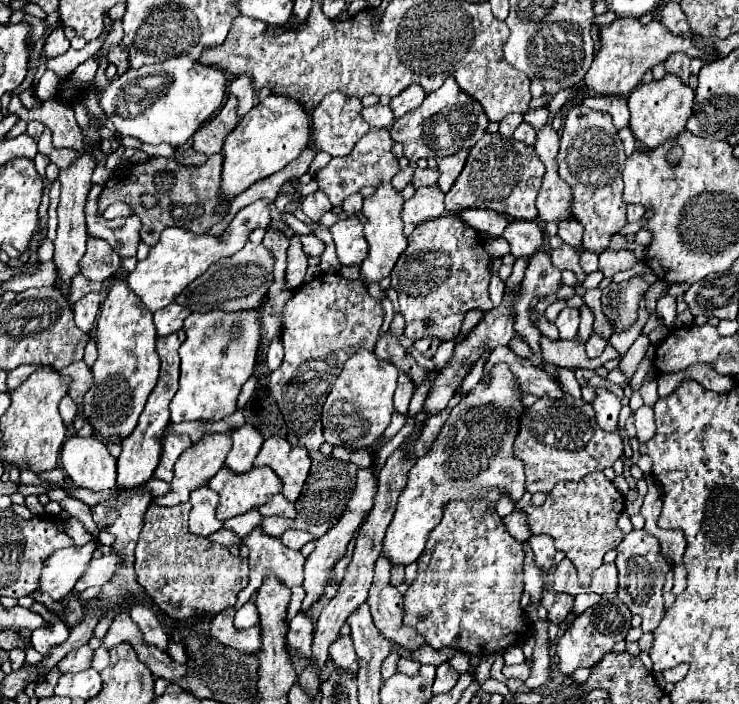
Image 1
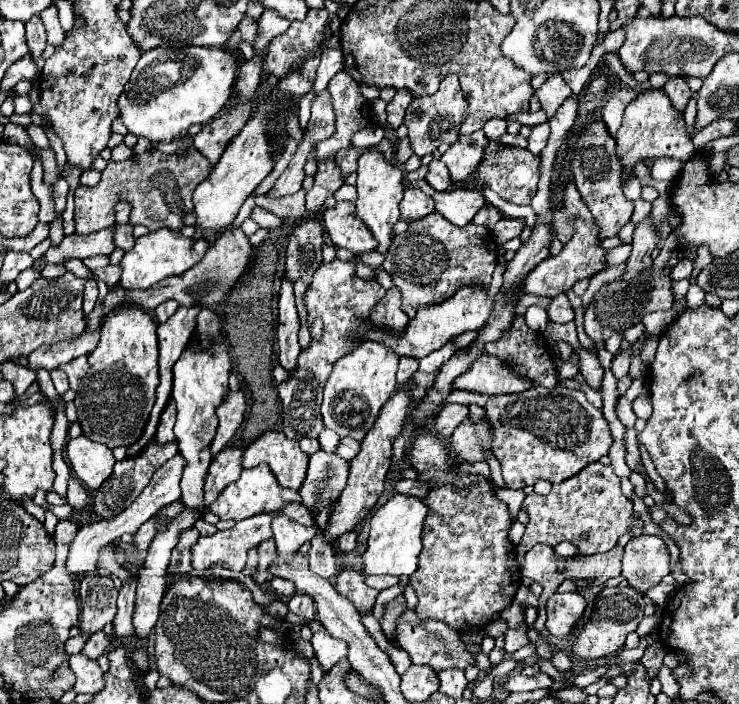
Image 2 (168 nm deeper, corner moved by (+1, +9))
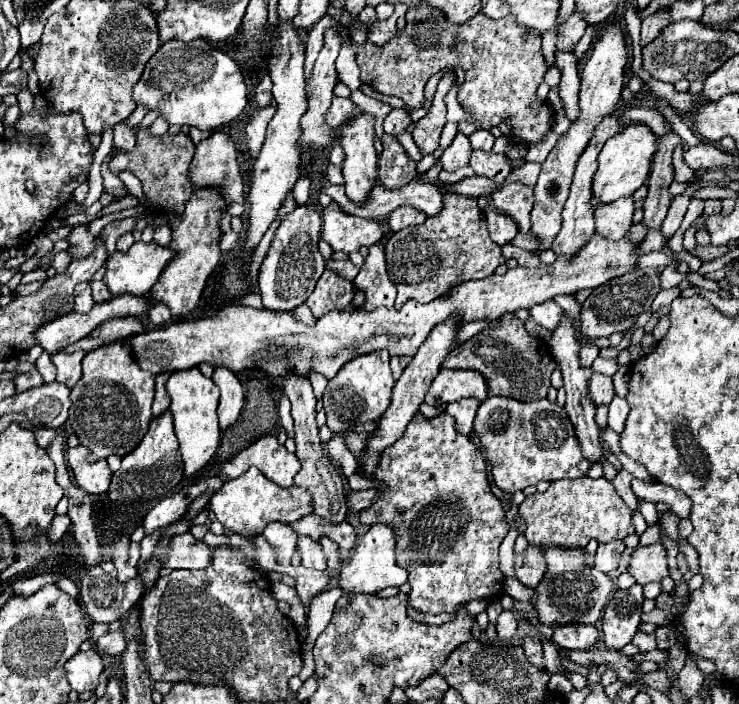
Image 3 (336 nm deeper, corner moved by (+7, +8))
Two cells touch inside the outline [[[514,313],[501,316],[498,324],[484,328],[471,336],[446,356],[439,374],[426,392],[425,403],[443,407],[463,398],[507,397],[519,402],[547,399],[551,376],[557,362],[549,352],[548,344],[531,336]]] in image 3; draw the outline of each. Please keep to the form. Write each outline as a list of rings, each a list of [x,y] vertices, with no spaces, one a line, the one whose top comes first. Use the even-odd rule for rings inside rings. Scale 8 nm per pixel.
[[[514,313],[501,316],[498,324],[484,328],[471,336],[446,356],[441,368],[479,372],[487,385],[488,397],[507,397],[519,402],[534,402],[547,399],[551,376],[557,362],[549,352],[548,344],[531,336]]]
[[[441,368],[426,392],[425,403],[443,407],[463,398],[477,398],[483,401],[486,397],[487,385],[479,372]]]

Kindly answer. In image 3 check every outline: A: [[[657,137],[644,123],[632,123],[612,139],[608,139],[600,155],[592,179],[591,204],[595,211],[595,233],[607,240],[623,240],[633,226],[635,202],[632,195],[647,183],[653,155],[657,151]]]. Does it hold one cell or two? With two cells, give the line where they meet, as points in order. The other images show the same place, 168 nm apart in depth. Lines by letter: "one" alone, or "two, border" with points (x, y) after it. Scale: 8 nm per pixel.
A: two, border (631, 197), (619, 197), (609, 203), (599, 205), (594, 210)

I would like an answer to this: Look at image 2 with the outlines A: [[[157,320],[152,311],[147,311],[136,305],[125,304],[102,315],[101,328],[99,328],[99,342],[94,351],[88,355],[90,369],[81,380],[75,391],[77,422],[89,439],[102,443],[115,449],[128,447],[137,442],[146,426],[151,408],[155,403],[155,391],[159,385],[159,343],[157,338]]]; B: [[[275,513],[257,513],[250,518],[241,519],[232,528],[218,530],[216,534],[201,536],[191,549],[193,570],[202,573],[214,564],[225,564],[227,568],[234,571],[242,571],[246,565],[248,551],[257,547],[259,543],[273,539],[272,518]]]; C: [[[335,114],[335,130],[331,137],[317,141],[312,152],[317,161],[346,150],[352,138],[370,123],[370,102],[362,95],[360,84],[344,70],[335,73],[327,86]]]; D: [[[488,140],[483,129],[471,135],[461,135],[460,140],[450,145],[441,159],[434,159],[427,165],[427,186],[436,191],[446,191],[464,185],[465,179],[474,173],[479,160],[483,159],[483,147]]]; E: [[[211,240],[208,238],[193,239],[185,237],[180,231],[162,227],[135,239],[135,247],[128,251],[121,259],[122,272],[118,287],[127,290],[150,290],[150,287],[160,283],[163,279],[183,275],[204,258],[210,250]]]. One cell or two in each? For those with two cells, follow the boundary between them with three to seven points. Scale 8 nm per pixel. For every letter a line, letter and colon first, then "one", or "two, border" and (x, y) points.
A: one
B: one
C: one
D: two, border (441, 159), (449, 172), (449, 179), (453, 186)
E: one

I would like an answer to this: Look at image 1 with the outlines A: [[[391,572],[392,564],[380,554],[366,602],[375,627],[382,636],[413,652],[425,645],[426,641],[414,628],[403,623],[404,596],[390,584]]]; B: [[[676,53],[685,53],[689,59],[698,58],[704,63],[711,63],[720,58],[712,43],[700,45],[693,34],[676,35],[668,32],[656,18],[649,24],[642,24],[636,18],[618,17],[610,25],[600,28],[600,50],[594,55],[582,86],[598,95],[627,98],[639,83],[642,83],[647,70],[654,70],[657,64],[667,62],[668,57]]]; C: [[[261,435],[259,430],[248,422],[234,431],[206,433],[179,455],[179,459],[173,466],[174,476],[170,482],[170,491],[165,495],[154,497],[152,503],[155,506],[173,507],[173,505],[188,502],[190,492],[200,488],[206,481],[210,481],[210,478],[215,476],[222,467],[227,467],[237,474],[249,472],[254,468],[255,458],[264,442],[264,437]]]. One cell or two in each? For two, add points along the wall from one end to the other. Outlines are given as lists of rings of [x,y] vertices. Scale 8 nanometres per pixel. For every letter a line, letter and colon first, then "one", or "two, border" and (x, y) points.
A: one
B: one
C: two, border (232, 431), (231, 447), (223, 462), (224, 466)

